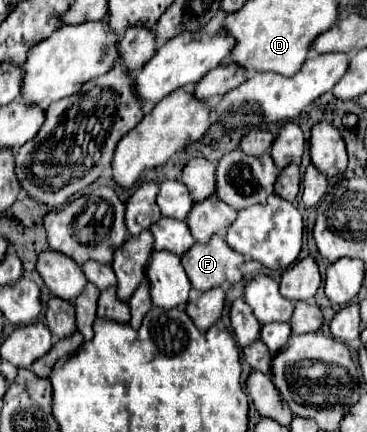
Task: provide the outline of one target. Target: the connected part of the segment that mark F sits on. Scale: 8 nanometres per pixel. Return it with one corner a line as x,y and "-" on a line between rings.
213,235
209,243
195,243
195,247
181,257
183,269
197,291
237,283
241,279
239,265
243,261
243,255
235,253
221,235

